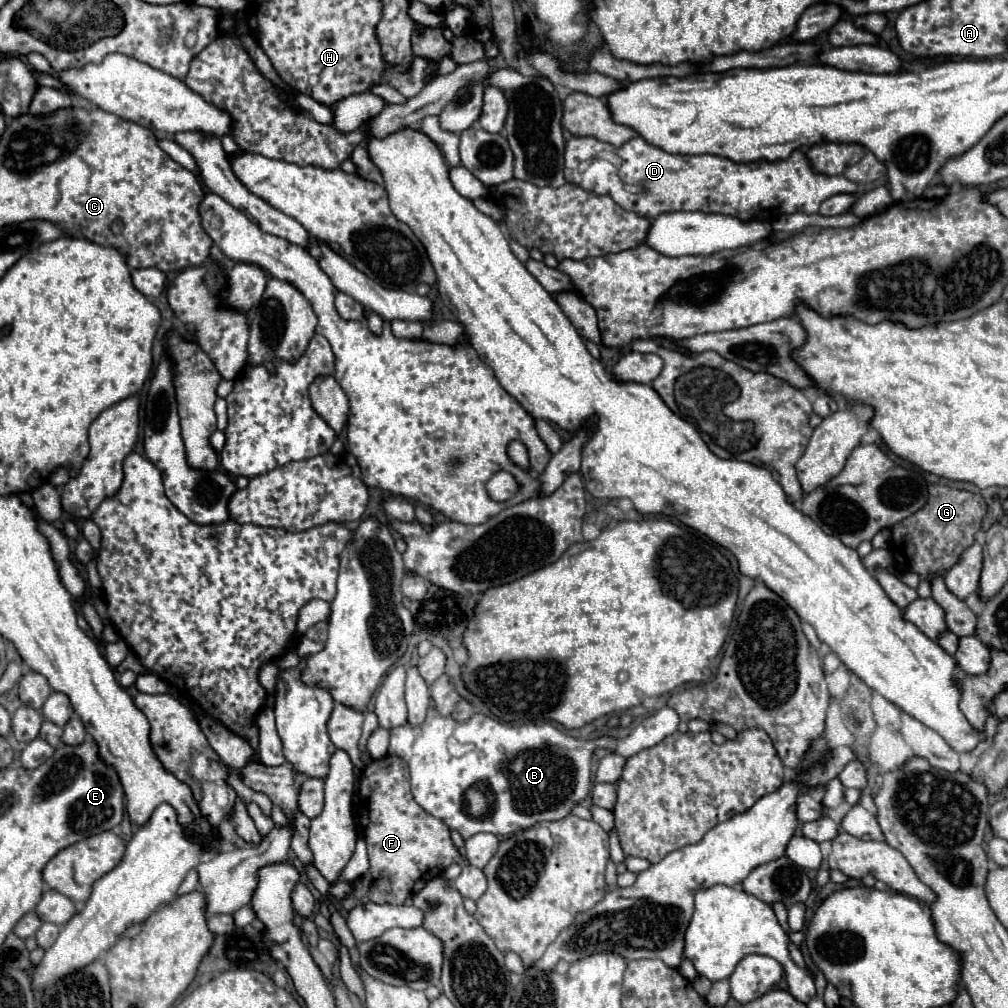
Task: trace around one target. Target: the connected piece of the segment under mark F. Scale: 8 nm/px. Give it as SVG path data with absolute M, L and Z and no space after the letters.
M388 755L366 765L360 781L360 827L368 845L370 871L354 881L352 893L342 899L344 909L364 903L402 905L416 891L448 865L460 861L460 853L450 839L450 829L436 817L428 815L410 793L410 777L400 757Z

